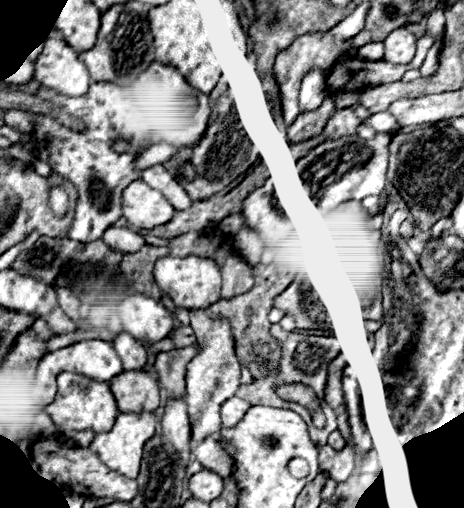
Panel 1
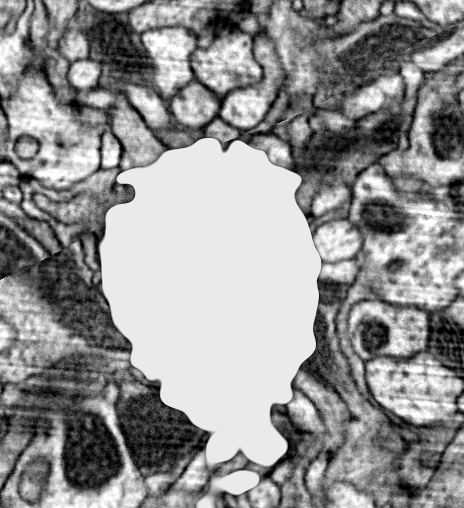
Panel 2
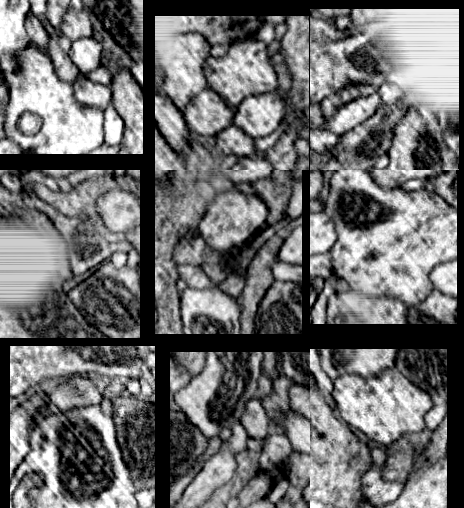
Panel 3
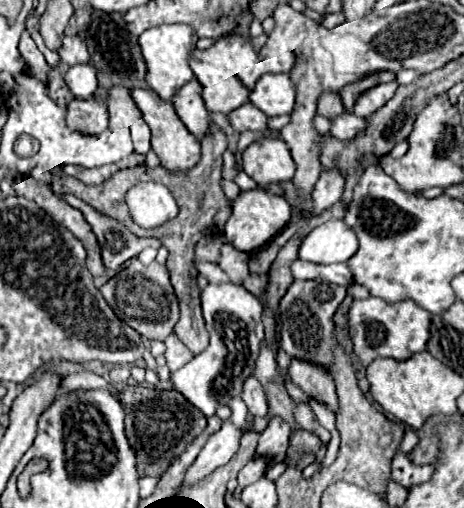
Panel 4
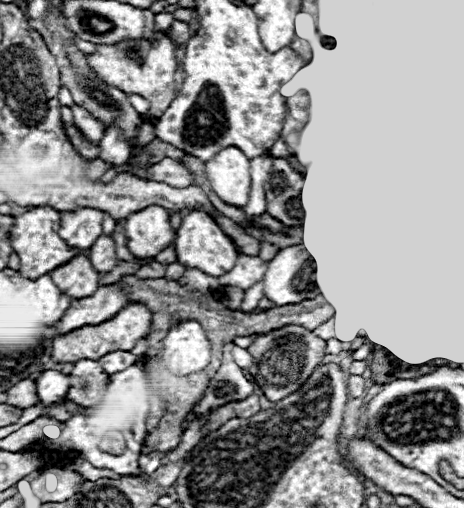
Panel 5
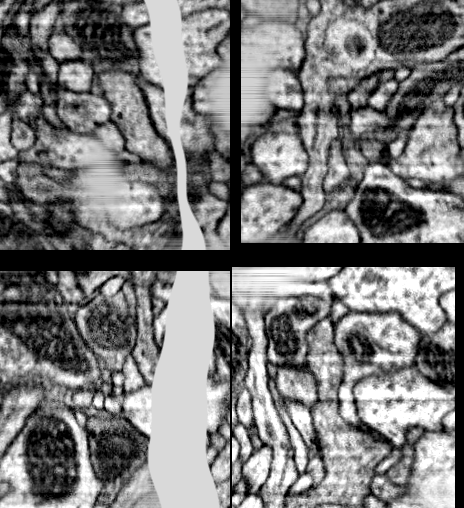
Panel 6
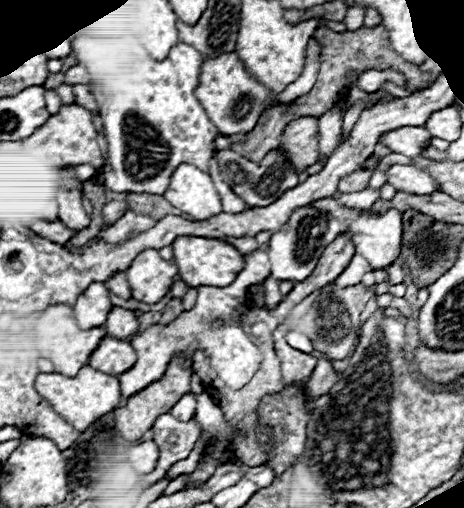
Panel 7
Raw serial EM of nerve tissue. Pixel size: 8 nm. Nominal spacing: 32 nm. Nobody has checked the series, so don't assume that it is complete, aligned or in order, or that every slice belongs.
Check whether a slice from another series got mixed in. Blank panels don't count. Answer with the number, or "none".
none

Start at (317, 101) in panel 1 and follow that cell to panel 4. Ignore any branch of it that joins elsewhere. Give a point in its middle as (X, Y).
(306, 420)

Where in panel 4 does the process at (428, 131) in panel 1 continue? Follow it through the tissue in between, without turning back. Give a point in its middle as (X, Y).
(159, 425)

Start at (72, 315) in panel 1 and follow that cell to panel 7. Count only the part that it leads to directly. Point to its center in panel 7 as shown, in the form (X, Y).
(72, 214)

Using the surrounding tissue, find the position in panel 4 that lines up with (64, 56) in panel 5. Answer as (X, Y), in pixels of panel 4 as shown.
(442, 76)

